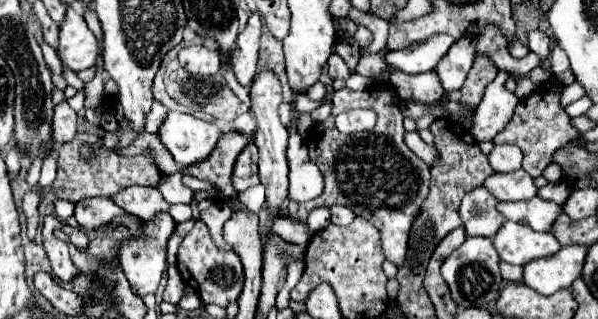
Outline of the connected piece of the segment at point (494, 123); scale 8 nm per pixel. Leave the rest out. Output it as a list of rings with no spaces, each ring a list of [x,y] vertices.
[[[499,70],[497,78],[487,86],[485,96],[481,104],[477,106],[475,118],[473,118],[473,130],[471,134],[475,140],[493,140],[511,120],[513,110],[517,106],[517,96],[509,90],[505,90],[505,80],[509,78],[507,70]]]

